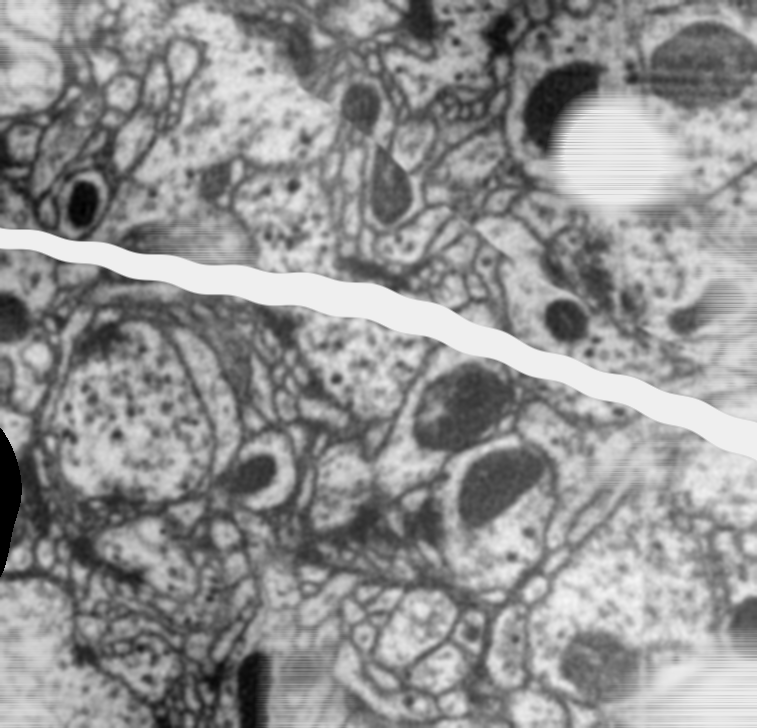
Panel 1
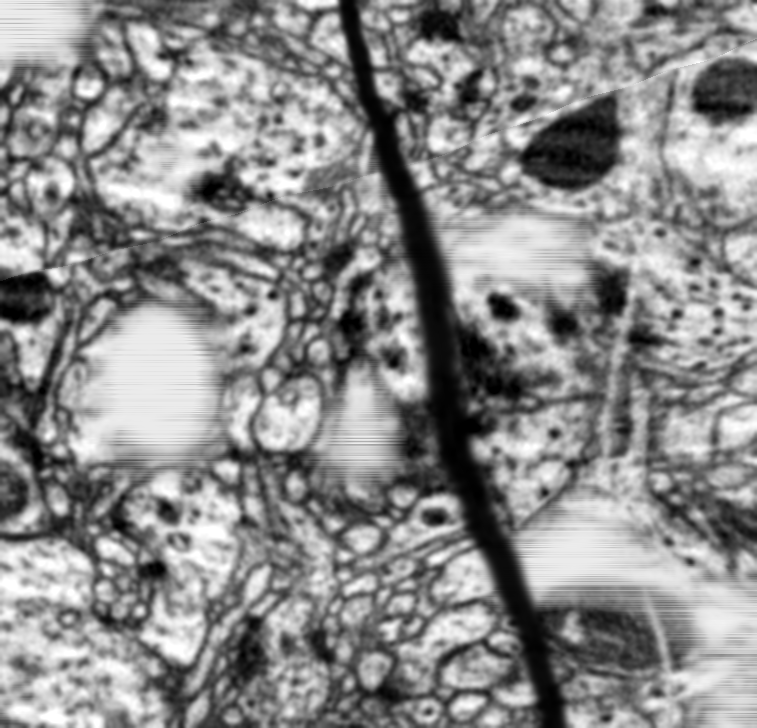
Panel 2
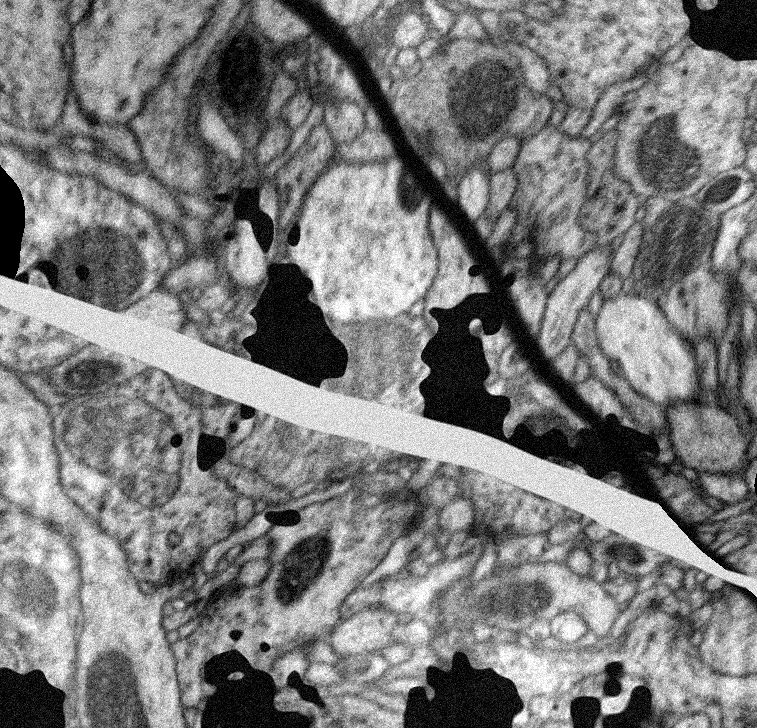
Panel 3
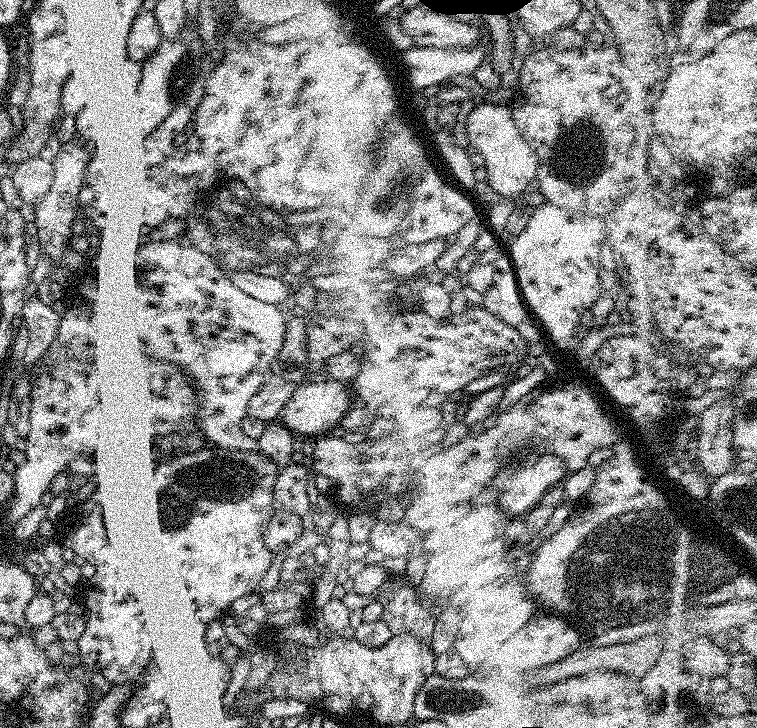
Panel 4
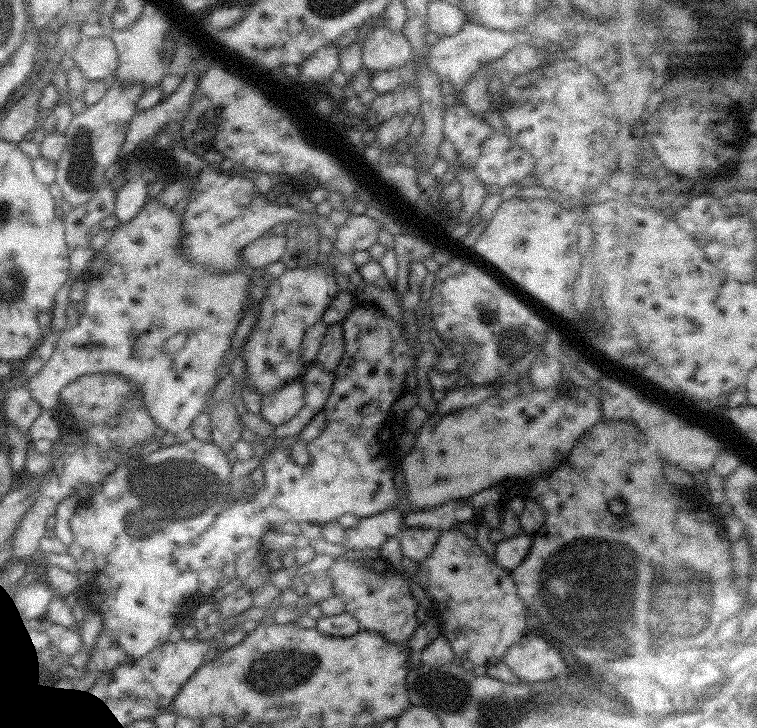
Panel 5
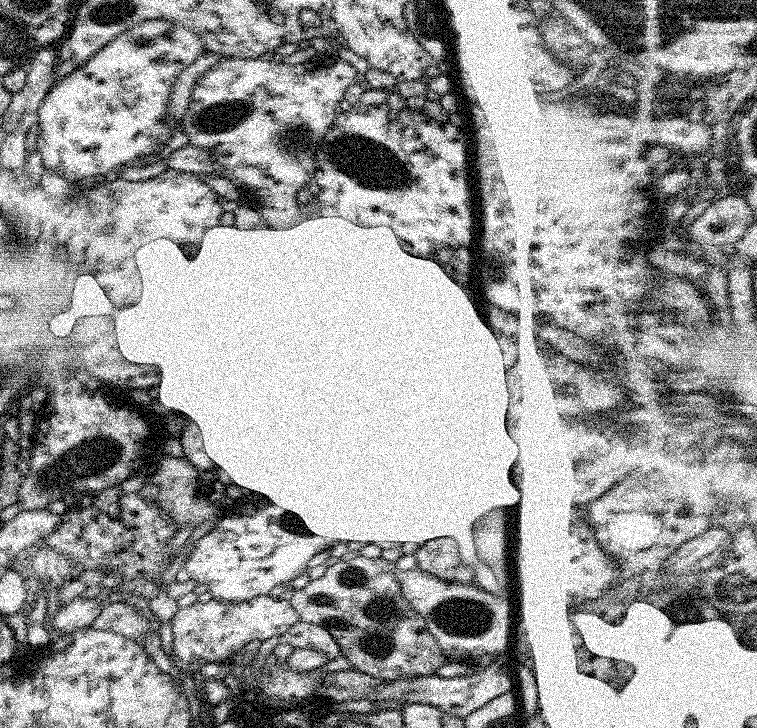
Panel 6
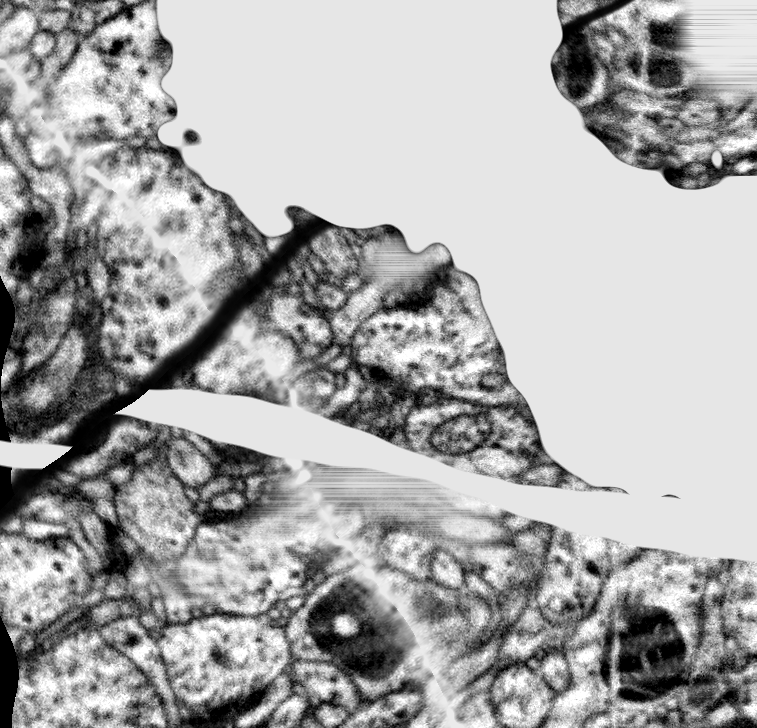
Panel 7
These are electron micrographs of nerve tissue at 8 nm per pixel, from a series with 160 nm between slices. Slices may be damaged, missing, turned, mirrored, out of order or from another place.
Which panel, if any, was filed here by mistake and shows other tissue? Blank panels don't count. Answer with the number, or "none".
3

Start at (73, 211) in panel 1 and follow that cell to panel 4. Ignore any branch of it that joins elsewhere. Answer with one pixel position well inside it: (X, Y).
(31, 177)

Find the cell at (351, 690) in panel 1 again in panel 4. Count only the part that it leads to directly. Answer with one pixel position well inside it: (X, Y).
(472, 709)

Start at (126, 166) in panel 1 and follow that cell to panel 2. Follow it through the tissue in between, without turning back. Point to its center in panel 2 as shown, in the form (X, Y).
(102, 120)

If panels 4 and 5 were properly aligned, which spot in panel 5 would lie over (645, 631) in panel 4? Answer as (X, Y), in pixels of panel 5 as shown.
(614, 669)

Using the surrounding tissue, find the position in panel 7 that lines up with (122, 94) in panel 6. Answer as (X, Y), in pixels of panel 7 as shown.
(162, 54)

